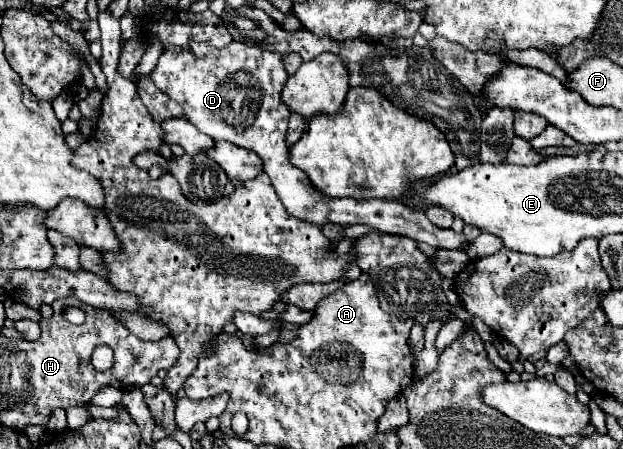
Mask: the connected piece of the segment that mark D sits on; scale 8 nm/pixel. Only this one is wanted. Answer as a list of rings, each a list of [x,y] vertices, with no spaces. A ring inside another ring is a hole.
[[[188,42],[186,46],[166,46],[164,52],[160,54],[154,70],[150,72],[150,80],[170,100],[174,100],[182,106],[184,118],[188,122],[192,122],[200,132],[208,134],[214,140],[226,140],[230,144],[236,144],[240,148],[248,148],[248,150],[256,152],[262,158],[262,168],[270,176],[270,182],[272,182],[278,198],[282,200],[284,208],[288,212],[292,212],[294,216],[308,220],[312,224],[318,224],[318,226],[324,226],[328,222],[340,224],[342,228],[354,226],[354,224],[364,224],[378,232],[398,234],[398,236],[412,238],[416,242],[426,242],[432,248],[454,250],[454,248],[466,246],[464,234],[456,234],[454,230],[434,228],[434,224],[430,224],[430,220],[418,206],[408,206],[408,204],[402,204],[398,200],[388,200],[388,198],[384,198],[384,200],[382,198],[370,198],[370,200],[332,198],[330,200],[328,196],[324,196],[310,184],[308,176],[302,170],[298,170],[296,166],[290,164],[290,154],[288,154],[288,146],[286,146],[286,128],[288,128],[290,110],[280,100],[282,84],[288,80],[288,74],[284,72],[284,66],[282,66],[282,56],[278,56],[274,52],[266,52],[264,48],[258,48],[252,44],[244,44],[244,42],[230,42],[226,48],[214,48],[212,44],[206,44],[206,42],[204,44]]]

